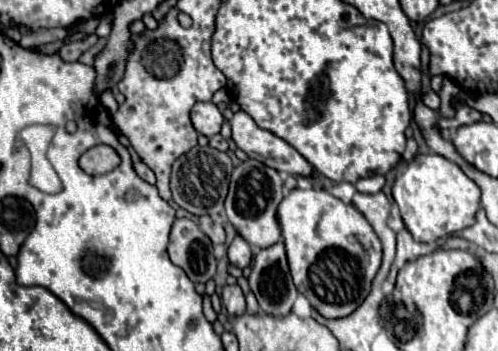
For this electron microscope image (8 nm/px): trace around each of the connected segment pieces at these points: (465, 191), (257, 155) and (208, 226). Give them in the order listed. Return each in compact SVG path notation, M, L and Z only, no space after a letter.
M438 153L416 155L414 161L408 163L406 171L394 181L392 195L398 203L406 229L412 233L414 241L420 243L432 243L470 227L480 207L480 187L466 177L454 161L448 161Z
M244 111L234 113L230 125L234 143L248 157L262 161L264 165L274 167L276 171L288 171L294 177L298 175L304 177L312 173L310 163L294 147L290 147L284 139L276 137L274 133L260 129L248 113Z
M202 215L202 217L200 217L200 229L202 229L210 239L212 239L214 245L226 241L226 233L224 233L222 225L216 225L216 223L212 221L210 215Z

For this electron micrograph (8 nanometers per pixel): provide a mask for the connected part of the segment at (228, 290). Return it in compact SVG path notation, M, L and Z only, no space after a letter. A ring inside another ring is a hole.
M226 285L222 293L222 303L226 305L230 315L244 315L246 313L246 301L244 293L238 285Z

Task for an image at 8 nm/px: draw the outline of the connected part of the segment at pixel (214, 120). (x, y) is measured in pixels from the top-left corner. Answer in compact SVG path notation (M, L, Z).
M196 103L192 107L192 125L198 133L202 133L206 137L220 133L222 121L224 121L224 117L214 103Z

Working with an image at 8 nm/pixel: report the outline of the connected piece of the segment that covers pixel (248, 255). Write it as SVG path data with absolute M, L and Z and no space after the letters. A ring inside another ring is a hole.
M236 235L234 241L232 241L230 247L228 247L228 259L230 259L232 265L244 269L244 267L248 267L250 261L252 261L252 247L250 247L240 235Z

